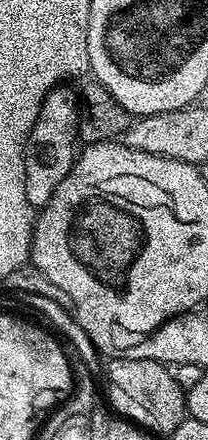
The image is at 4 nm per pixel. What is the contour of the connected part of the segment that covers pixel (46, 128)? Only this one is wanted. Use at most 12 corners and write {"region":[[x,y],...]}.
{"region":[[58,85],[25,146],[27,201],[51,201],[79,154],[79,99]]}

